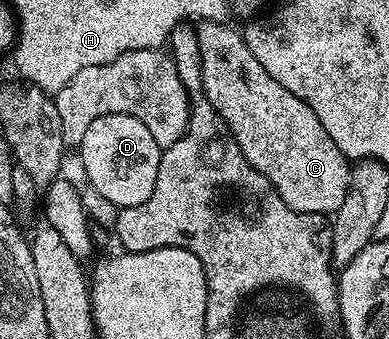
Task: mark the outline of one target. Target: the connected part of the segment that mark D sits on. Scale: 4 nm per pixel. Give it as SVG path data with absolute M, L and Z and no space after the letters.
M107 114L95 118L95 122L87 126L87 134L83 134L79 151L84 179L92 182L95 190L109 202L118 206L147 202L155 188L163 150L139 118L131 118L131 114Z

